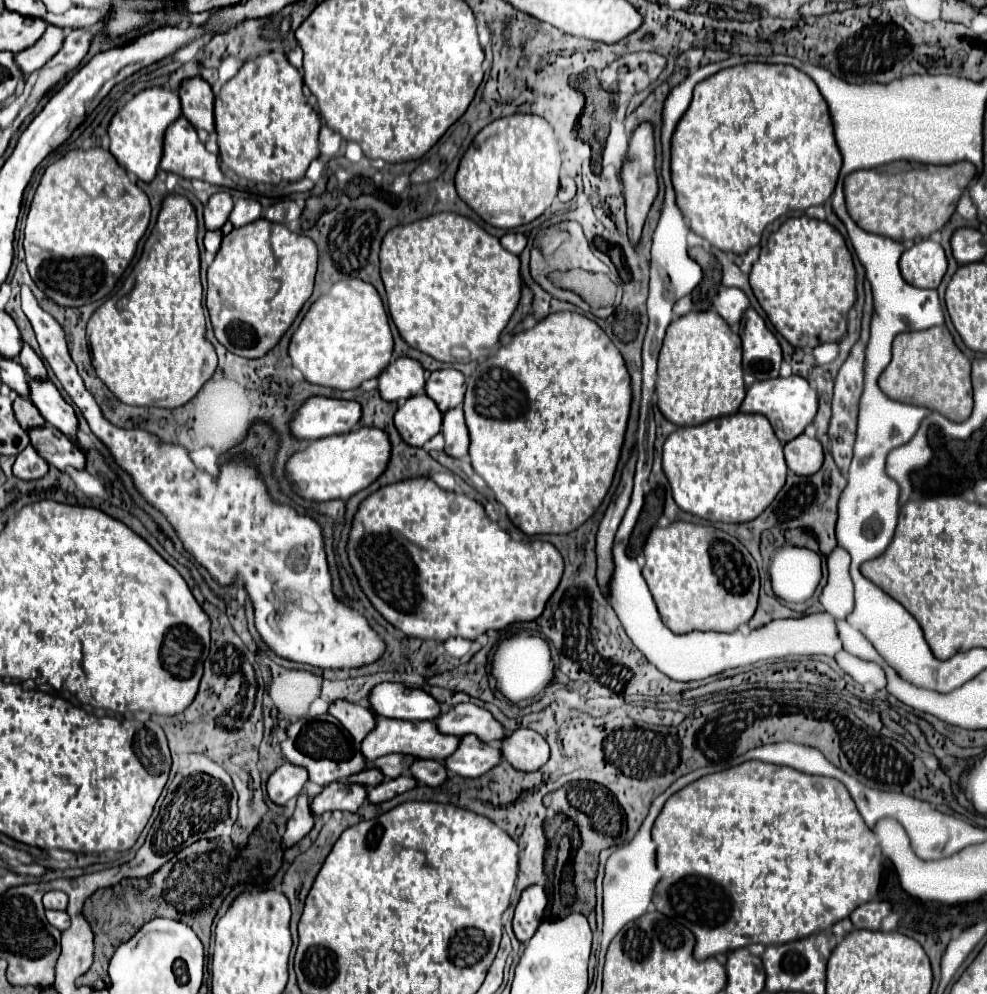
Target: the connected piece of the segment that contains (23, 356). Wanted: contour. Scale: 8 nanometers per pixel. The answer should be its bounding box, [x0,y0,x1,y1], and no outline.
[19,342,47,378]

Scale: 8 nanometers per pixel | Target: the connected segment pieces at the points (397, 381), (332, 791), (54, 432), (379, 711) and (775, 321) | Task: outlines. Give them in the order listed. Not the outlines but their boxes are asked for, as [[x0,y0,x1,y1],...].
[[379,358,425,402],[311,782,367,816],[27,424,85,470],[369,682,439,720],[749,216,855,348]]

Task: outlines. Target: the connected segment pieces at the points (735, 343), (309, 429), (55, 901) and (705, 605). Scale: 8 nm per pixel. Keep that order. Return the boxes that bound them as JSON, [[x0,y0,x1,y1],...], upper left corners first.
[[657,312,743,426],[291,398,361,440],[43,892,67,910],[643,522,759,632]]

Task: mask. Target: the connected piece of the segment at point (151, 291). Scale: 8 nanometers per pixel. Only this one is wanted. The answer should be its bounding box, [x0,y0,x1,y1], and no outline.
[87,192,217,408]

